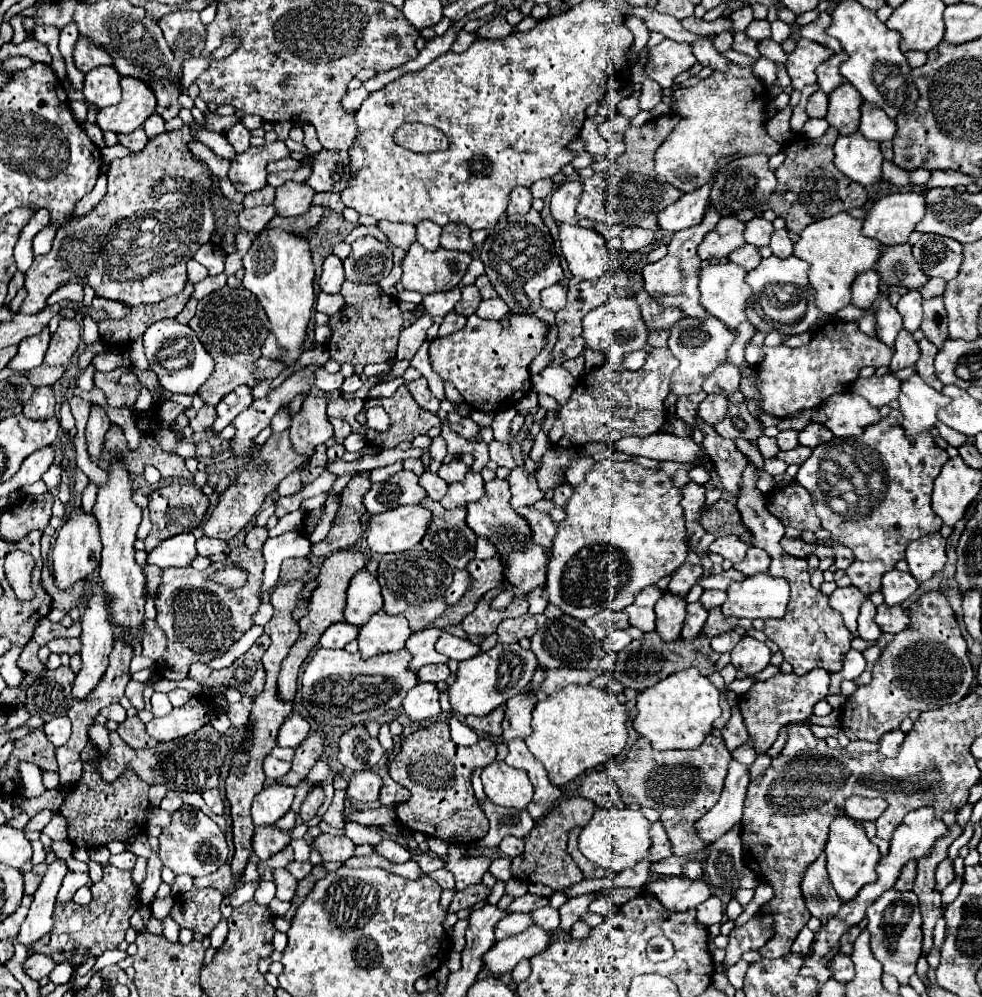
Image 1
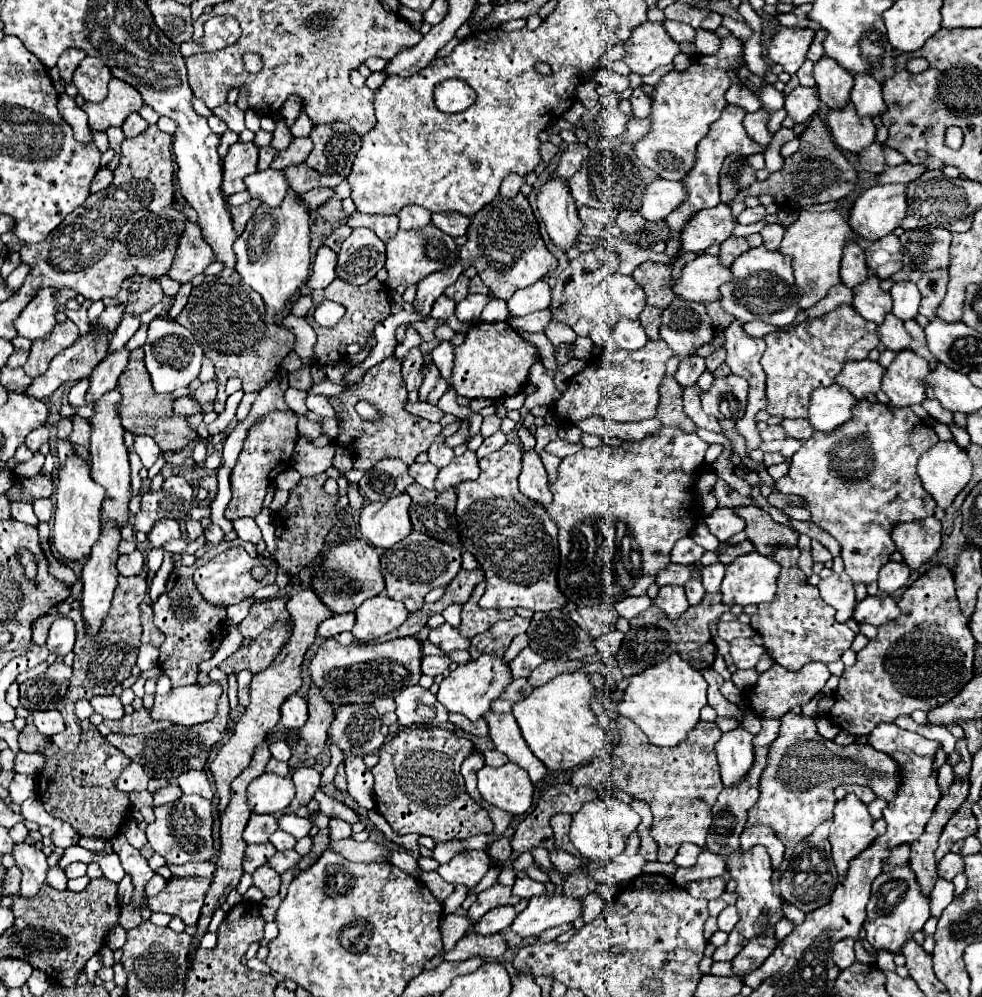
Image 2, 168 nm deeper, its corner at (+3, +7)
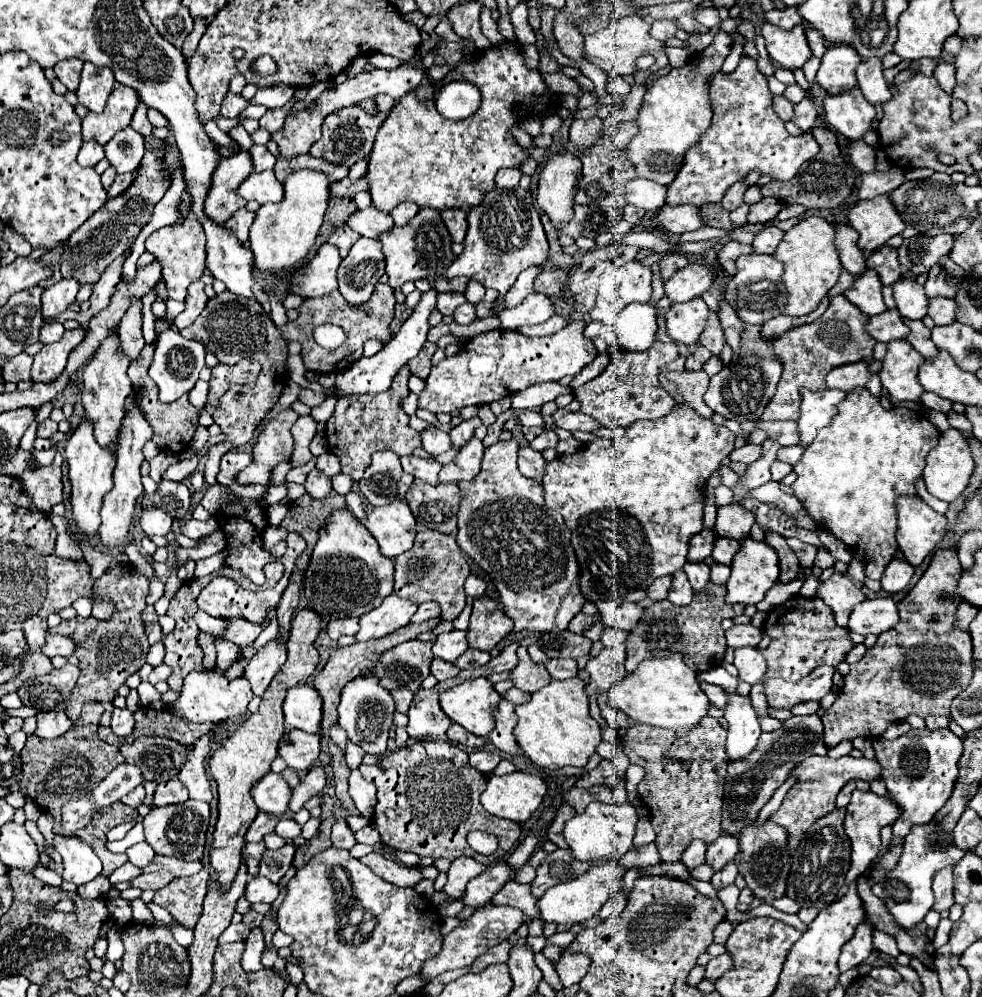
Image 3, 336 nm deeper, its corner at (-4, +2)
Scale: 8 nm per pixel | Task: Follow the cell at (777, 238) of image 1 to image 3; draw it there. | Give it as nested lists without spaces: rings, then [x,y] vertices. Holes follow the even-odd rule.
[[[765,227],[761,233],[755,235],[751,247],[753,247],[755,253],[769,253],[771,255],[771,253],[775,253],[775,247],[779,245],[781,237],[783,237],[781,229],[777,229],[777,227]]]

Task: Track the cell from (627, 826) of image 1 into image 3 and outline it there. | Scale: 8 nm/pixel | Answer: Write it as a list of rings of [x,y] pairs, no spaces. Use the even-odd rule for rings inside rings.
[[[593,801],[585,809],[585,813],[575,815],[563,827],[563,837],[571,855],[577,861],[591,861],[591,859],[621,859],[633,845],[635,825],[637,825],[637,811],[631,803],[599,803]]]

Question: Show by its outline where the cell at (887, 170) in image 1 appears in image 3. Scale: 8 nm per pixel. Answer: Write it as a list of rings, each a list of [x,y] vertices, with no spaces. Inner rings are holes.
[[[849,141],[847,151],[849,151],[851,163],[853,163],[859,171],[863,171],[863,173],[875,171],[877,157],[875,157],[875,151],[873,151],[865,141]]]

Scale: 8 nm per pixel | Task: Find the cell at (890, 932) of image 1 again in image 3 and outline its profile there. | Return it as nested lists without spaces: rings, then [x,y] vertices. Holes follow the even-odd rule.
[[[929,821],[927,825],[915,825],[911,833],[903,839],[903,853],[897,865],[885,875],[883,881],[875,883],[871,887],[873,895],[883,899],[887,903],[887,909],[893,913],[895,921],[903,929],[911,929],[913,923],[923,921],[923,917],[931,911],[931,905],[935,901],[931,891],[931,881],[937,869],[943,869],[951,863],[957,863],[963,857],[963,851],[955,845],[951,845],[951,833],[943,833],[935,821]]]

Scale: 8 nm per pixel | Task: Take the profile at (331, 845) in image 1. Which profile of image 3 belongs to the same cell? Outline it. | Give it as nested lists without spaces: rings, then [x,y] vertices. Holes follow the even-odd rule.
[[[369,853],[369,855],[361,857],[361,861],[367,867],[371,867],[373,873],[377,873],[381,879],[385,879],[397,887],[415,887],[423,879],[419,869],[401,865],[395,859],[387,857],[385,853]]]

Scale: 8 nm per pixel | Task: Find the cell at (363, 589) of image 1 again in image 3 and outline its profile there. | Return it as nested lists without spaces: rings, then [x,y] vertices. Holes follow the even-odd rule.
[[[349,509],[335,511],[327,517],[327,523],[319,529],[319,541],[313,549],[309,567],[303,579],[305,597],[309,607],[319,613],[321,617],[335,619],[335,617],[361,617],[367,611],[375,609],[387,595],[393,593],[393,561],[379,553],[375,537],[371,537],[369,529],[353,517]]]

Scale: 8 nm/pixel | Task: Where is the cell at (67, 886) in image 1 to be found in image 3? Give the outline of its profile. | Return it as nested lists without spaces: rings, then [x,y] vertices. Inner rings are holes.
[[[55,835],[55,847],[63,857],[63,881],[71,881],[79,887],[101,873],[101,859],[77,837]]]

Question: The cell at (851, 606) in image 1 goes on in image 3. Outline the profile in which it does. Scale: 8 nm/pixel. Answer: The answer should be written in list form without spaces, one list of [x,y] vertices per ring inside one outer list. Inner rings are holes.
[[[833,573],[827,581],[823,581],[817,587],[817,597],[823,599],[831,607],[835,623],[839,627],[845,627],[851,609],[865,599],[865,593],[861,585],[849,579],[847,575]]]

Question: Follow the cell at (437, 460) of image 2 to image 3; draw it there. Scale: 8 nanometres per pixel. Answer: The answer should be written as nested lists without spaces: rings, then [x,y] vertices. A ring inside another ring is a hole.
[[[435,427],[423,429],[423,431],[421,431],[421,441],[423,441],[423,449],[425,449],[431,457],[441,455],[441,453],[445,453],[445,451],[451,447],[449,433],[445,433],[445,431],[441,431],[441,429],[435,429]]]

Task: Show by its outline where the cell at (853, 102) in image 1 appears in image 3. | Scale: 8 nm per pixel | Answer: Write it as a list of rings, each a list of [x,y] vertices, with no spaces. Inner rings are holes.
[[[829,45],[815,79],[827,93],[843,93],[857,85],[855,69],[861,61],[851,45]]]

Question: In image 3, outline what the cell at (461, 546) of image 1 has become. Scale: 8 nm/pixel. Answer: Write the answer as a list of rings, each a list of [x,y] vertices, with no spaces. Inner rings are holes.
[[[415,479],[405,499],[419,529],[435,529],[441,533],[457,529],[457,511],[461,501],[457,483],[439,483],[433,487]]]

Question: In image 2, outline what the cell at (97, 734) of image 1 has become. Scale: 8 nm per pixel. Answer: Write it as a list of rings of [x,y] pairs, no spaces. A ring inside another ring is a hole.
[[[82,720],[82,738],[74,752],[62,752],[54,744],[44,750],[46,766],[38,776],[38,796],[46,812],[68,822],[80,836],[98,836],[112,840],[130,820],[130,798],[116,792],[116,776],[128,768],[128,756],[114,748],[90,720]]]

